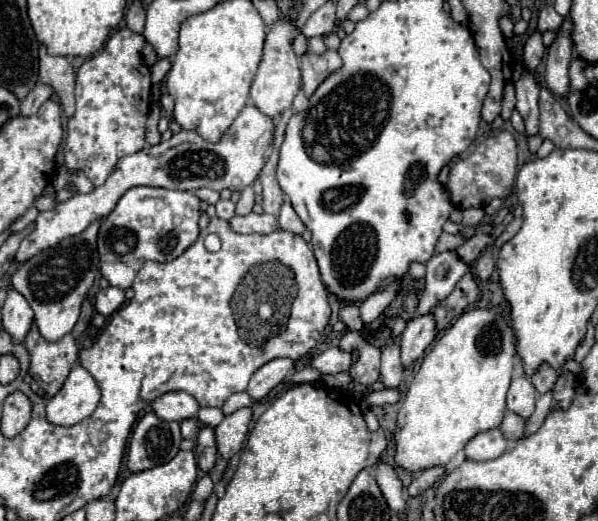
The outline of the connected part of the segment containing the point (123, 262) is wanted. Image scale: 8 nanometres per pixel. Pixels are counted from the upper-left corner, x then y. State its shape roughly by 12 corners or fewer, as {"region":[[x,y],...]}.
{"region":[[128,189],[98,231],[100,273],[128,289],[198,239],[192,191]]}

